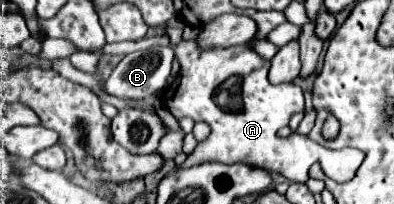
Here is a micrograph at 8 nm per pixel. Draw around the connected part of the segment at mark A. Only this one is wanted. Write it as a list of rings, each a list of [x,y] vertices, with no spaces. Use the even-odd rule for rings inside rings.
[[[156,34],[150,38],[142,38],[138,42],[124,41],[119,43],[106,43],[98,53],[102,55],[126,55],[140,48],[150,48],[150,46],[168,46],[174,50],[178,62],[180,62],[180,72],[176,80],[170,84],[170,88],[164,94],[164,104],[166,108],[174,114],[174,118],[190,116],[192,120],[202,120],[212,128],[212,160],[224,162],[224,164],[234,164],[234,162],[246,162],[250,166],[258,166],[270,172],[278,172],[290,182],[306,182],[310,178],[309,170],[314,162],[320,162],[322,170],[336,182],[348,182],[358,166],[364,160],[364,154],[360,150],[326,150],[320,144],[316,144],[307,136],[292,133],[288,138],[280,138],[278,130],[288,124],[290,116],[294,112],[304,110],[304,94],[302,88],[296,84],[270,84],[268,80],[268,68],[270,62],[262,60],[248,44],[246,46],[232,46],[232,48],[200,48],[196,40],[180,40],[178,44],[172,44],[166,34]]]

